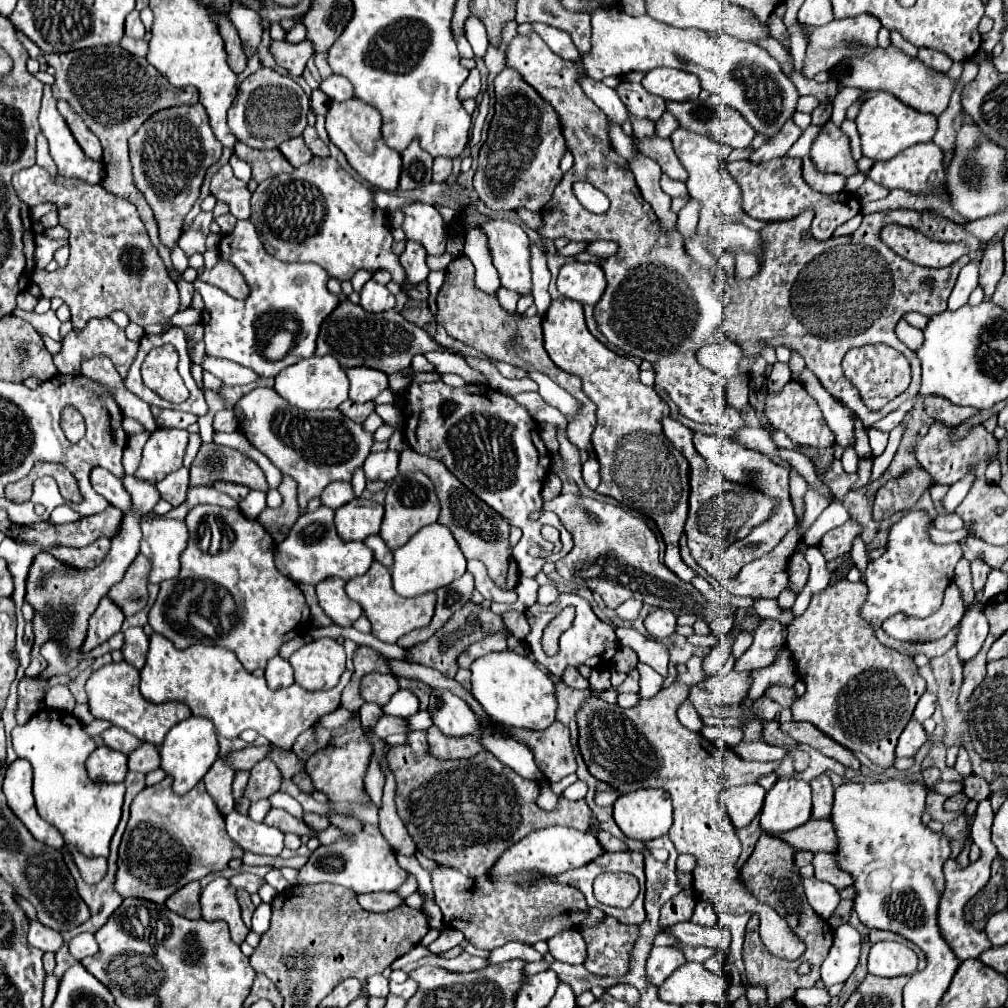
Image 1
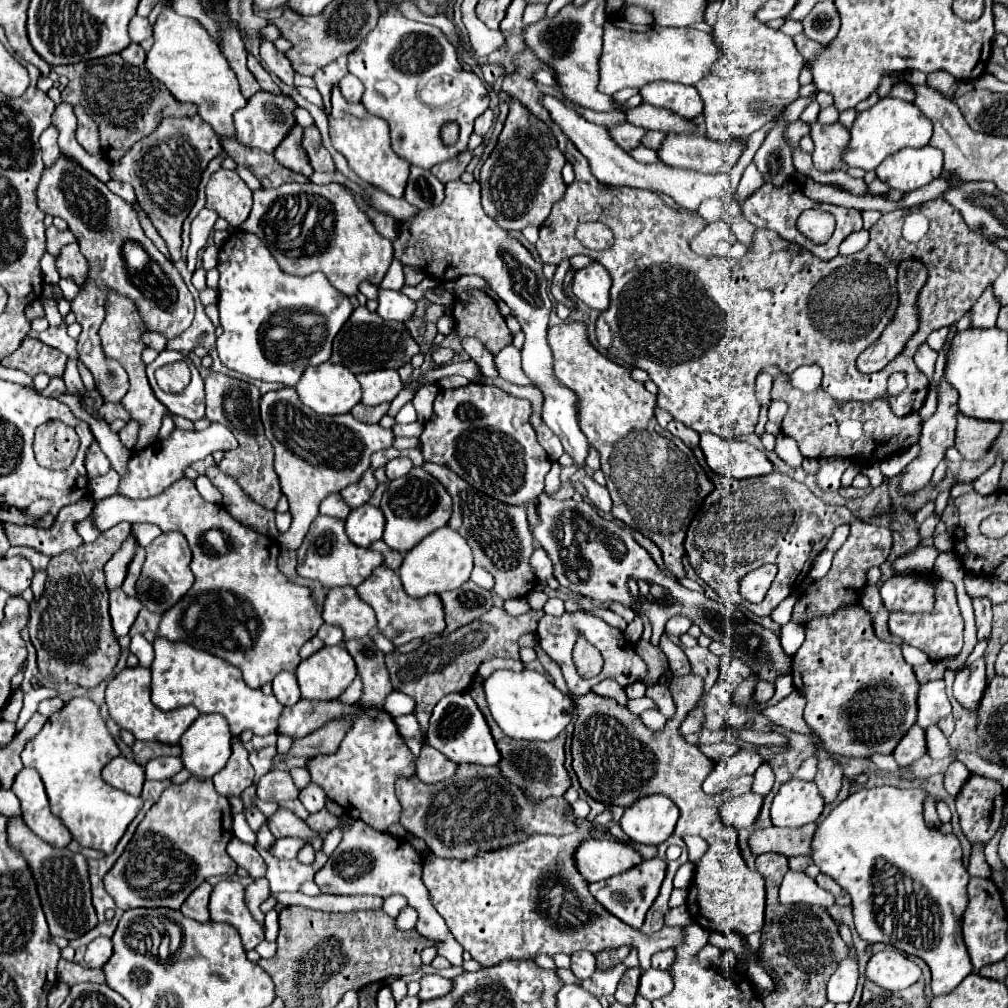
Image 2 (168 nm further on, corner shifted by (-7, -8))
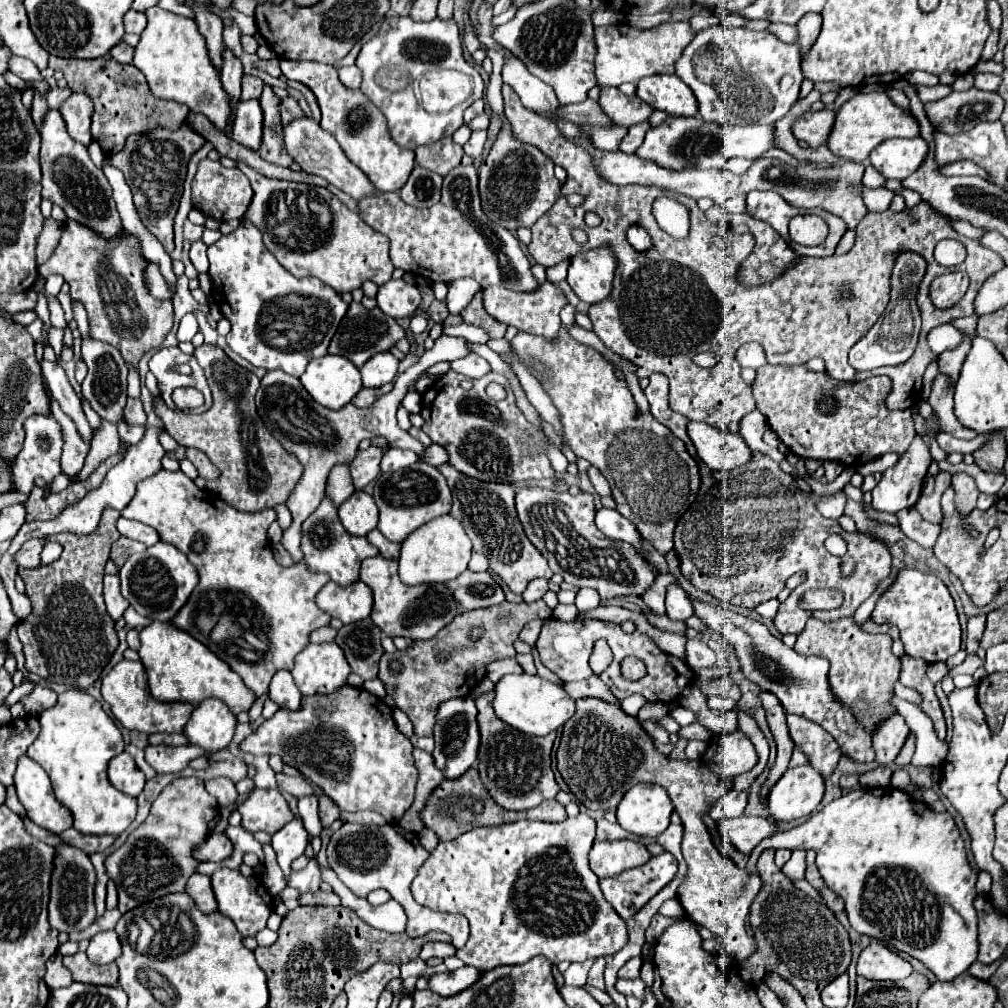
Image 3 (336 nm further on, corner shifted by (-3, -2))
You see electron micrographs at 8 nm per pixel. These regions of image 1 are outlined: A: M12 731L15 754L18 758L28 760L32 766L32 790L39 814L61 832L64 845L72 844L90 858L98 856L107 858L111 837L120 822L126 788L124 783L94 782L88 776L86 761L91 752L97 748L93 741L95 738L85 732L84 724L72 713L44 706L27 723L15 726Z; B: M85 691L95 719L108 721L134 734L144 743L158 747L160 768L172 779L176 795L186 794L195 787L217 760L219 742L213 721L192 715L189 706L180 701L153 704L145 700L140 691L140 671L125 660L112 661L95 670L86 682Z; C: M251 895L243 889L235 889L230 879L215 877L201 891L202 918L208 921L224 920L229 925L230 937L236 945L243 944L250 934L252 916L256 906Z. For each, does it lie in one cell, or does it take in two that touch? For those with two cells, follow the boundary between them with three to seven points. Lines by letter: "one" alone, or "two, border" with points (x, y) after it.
A: one
B: two, border (191, 715), (179, 721), (164, 736), (164, 740), (159, 747)
C: two, border (236, 889), (235, 897), (240, 909), (241, 918), (248, 926)

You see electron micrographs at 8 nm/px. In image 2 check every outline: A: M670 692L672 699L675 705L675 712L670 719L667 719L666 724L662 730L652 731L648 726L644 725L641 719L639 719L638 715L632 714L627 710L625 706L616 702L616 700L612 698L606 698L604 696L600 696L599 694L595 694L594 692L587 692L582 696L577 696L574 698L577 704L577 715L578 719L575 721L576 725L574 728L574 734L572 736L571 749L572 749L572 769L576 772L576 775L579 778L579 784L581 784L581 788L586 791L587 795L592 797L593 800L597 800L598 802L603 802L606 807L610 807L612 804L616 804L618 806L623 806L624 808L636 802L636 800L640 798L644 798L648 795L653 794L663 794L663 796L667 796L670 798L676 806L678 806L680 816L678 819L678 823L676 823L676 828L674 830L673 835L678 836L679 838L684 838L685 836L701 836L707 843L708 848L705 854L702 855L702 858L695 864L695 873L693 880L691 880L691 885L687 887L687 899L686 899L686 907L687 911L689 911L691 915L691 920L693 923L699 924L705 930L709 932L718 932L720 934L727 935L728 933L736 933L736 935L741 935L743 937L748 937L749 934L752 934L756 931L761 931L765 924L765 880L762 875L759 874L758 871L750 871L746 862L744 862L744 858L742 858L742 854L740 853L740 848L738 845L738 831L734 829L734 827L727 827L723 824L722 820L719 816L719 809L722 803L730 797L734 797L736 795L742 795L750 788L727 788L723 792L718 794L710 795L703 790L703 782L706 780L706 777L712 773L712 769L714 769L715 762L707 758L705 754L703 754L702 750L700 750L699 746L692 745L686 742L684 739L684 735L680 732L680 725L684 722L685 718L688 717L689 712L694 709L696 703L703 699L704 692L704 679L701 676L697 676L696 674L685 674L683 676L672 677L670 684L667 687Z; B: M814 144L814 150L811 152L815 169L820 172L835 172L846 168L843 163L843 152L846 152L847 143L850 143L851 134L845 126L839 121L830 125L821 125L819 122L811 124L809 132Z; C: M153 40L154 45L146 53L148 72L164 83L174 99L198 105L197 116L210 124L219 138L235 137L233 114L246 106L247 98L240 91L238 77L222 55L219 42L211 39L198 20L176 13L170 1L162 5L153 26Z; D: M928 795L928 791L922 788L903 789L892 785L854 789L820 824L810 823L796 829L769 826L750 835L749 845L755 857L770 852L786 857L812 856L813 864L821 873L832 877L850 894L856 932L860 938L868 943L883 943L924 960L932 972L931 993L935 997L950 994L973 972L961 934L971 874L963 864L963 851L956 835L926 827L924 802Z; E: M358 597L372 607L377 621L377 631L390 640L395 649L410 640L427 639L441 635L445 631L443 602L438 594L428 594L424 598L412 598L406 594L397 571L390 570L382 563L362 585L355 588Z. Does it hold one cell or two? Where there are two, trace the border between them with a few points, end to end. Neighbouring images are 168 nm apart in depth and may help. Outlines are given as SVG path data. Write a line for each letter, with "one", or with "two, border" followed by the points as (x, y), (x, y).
A: one
B: one
C: one
D: two, border (819, 824), (811, 839), (811, 855)
E: one

